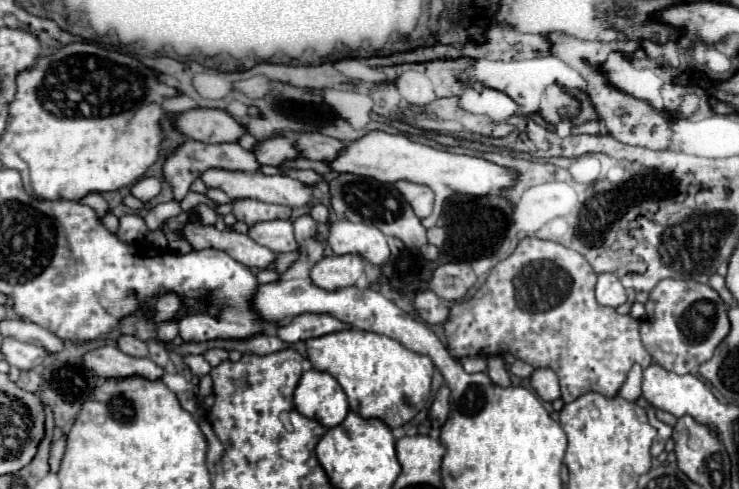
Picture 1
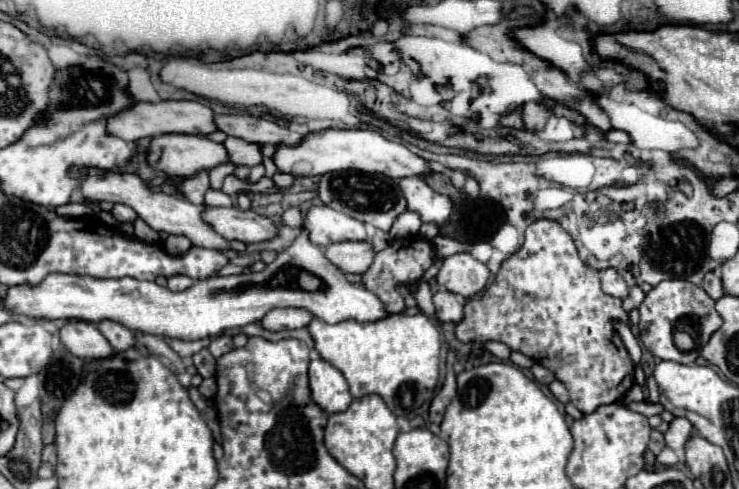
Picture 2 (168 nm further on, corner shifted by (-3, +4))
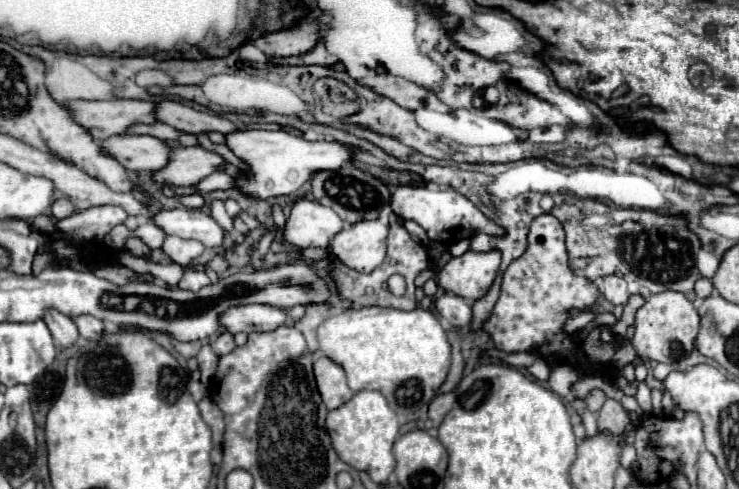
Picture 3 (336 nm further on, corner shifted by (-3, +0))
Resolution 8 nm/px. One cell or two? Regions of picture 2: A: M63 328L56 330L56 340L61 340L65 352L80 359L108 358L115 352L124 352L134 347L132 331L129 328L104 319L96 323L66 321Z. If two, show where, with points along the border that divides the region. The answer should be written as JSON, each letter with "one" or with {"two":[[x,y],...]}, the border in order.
{"A":{"two":[[96,323],[96,329],[115,351]]}}

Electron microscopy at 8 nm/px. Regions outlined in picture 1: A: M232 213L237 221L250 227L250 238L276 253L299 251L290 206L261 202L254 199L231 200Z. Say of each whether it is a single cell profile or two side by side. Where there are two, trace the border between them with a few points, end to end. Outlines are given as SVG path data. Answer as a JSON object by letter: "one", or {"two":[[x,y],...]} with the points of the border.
{"A":{"two":[[291,219],[278,218],[258,221],[251,226]]}}

